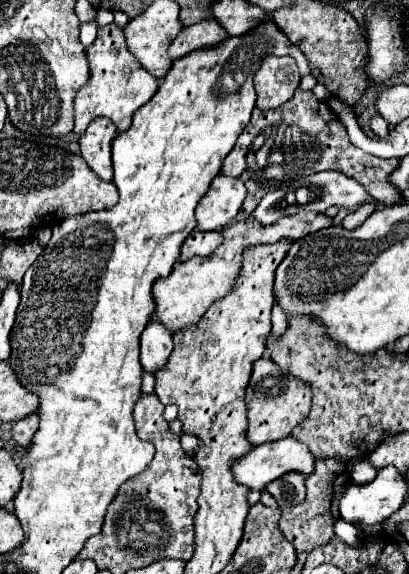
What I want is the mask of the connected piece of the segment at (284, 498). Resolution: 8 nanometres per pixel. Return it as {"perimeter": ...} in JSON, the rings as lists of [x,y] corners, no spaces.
{"perimeter":[[[282,475],[266,485],[266,491],[276,499],[280,509],[290,509],[306,499],[306,475]]]}

